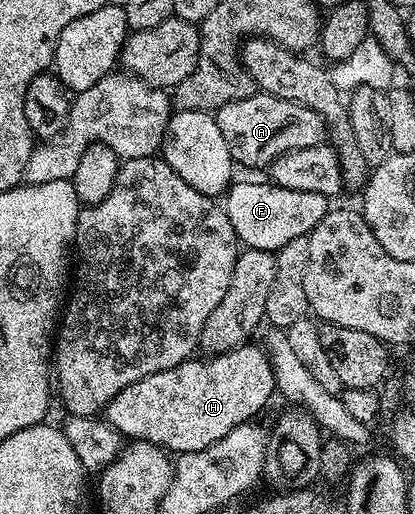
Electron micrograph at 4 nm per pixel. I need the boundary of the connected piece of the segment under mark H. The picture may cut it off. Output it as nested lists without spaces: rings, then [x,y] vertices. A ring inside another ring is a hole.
[[[245,344],[225,354],[215,356],[193,356],[187,362],[162,372],[154,372],[118,392],[106,407],[106,420],[125,439],[150,442],[163,450],[179,456],[186,452],[198,452],[210,448],[226,432],[234,432],[243,422],[253,421],[256,413],[277,393],[276,380],[268,351],[259,345]]]

